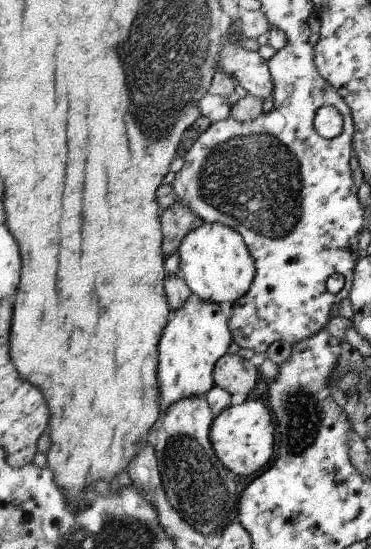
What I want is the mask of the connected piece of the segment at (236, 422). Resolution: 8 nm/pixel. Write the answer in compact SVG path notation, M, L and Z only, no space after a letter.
M243 400L241 404L229 405L219 416L211 428L211 439L216 456L237 476L251 476L265 468L273 456L273 422L267 406L259 400Z

